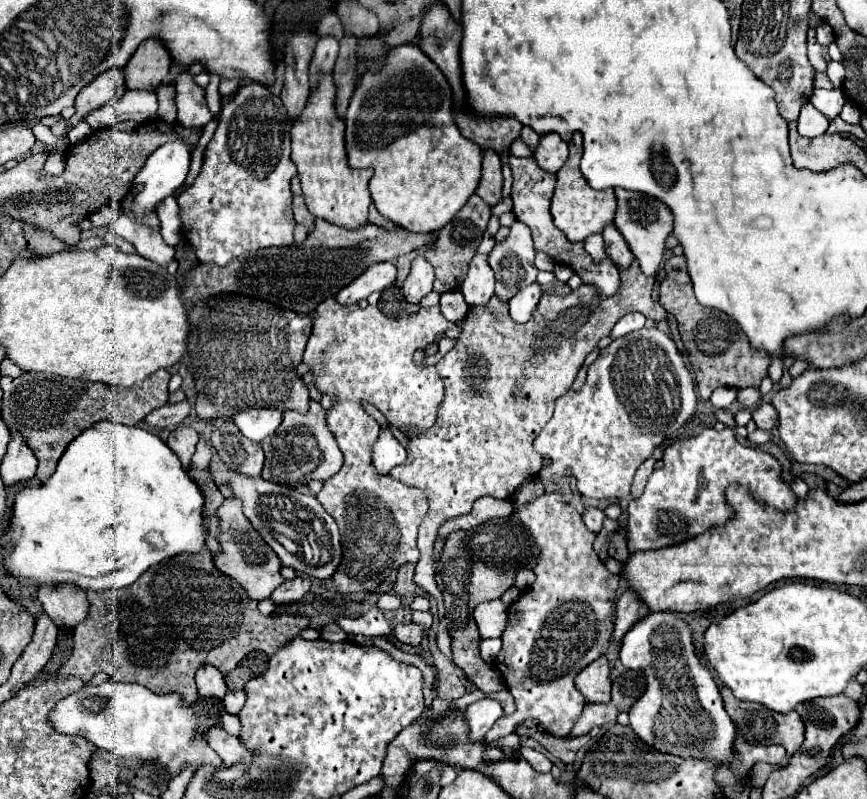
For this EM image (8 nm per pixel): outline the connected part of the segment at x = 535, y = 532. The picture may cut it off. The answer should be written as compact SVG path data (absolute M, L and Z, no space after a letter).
M553 491L543 493L535 501L515 509L515 517L539 547L537 563L533 567L537 579L517 601L509 605L509 623L501 635L503 649L494 660L494 667L501 672L505 687L513 695L517 709L513 715L503 715L495 721L491 731L485 735L486 743L491 743L495 737L513 733L515 727L527 719L537 719L543 725L545 733L551 733L555 737L567 737L575 719L581 715L585 707L585 699L575 689L573 679L583 667L587 667L607 651L613 633L611 615L619 577L611 575L605 569L599 555L595 553L593 543L597 535L585 527L579 511L575 511L563 499L561 491Z

